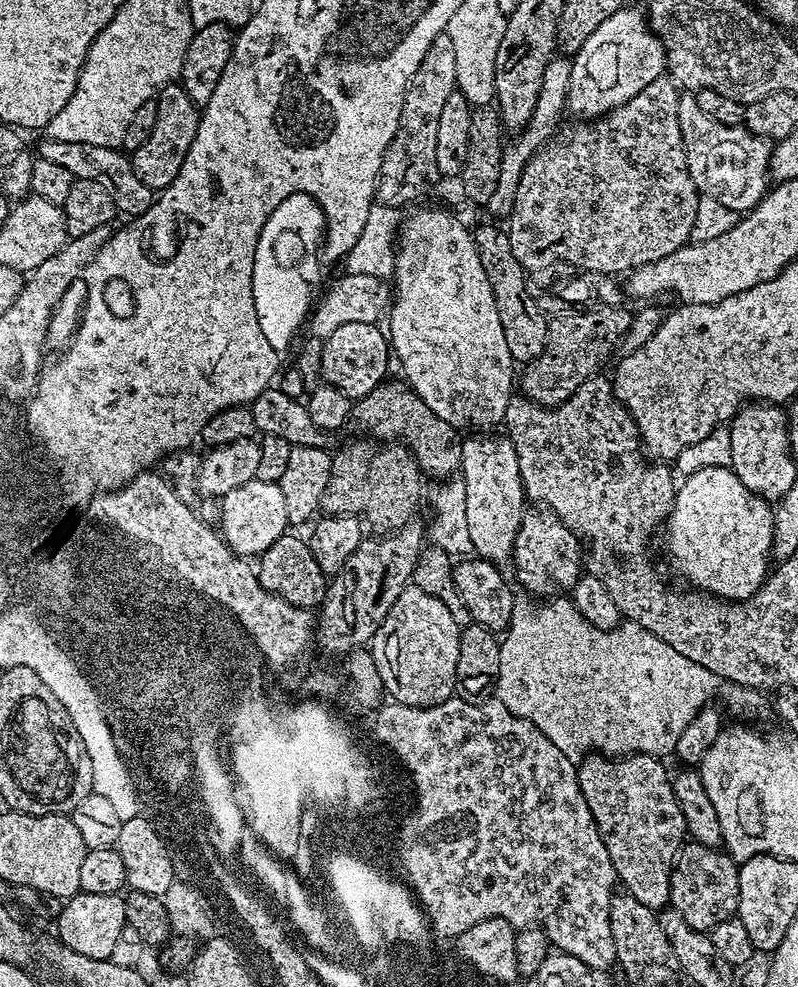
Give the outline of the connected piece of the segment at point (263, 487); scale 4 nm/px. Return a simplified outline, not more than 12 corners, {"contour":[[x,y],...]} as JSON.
{"contour":[[255,478],[219,497],[222,539],[260,556],[285,535],[279,483]]}

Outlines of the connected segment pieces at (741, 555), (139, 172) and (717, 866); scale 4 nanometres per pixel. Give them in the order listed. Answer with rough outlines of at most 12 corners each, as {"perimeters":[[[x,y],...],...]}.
{"perimeters":[[[731,467],[685,475],[668,544],[697,589],[747,600],[773,509]],[[180,86],[161,87],[131,170],[163,190],[194,142],[200,112]],[[679,849],[671,907],[710,933],[737,915],[740,870],[727,851]]]}

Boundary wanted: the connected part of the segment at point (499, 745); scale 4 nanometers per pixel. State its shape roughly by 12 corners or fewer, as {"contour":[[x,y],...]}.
{"contour":[[468,700],[420,714],[394,850],[445,933],[617,961],[577,765]]}

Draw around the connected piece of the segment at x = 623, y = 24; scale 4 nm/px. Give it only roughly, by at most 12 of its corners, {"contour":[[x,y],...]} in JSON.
{"contour":[[645,13],[610,15],[574,53],[567,107],[603,117],[644,84]]}

